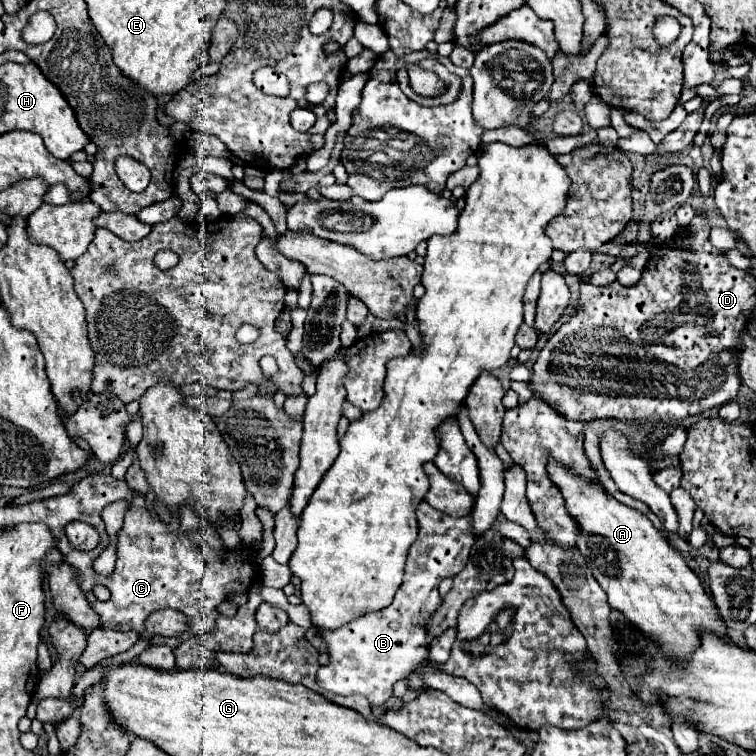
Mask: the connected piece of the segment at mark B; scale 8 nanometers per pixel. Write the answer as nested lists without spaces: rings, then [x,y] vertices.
[[[426,501],[418,505],[416,517],[418,517],[418,539],[412,543],[412,549],[408,551],[404,581],[396,591],[394,601],[386,609],[380,609],[376,613],[364,613],[364,617],[356,617],[356,621],[350,621],[340,629],[322,631],[330,657],[328,665],[320,667],[316,673],[316,681],[322,689],[332,693],[362,693],[372,707],[382,707],[392,697],[394,683],[400,681],[404,673],[416,669],[416,665],[426,657],[428,633],[424,629],[424,623],[440,607],[442,599],[438,595],[438,585],[444,577],[458,575],[464,569],[470,555],[470,547],[474,545],[474,535],[472,535],[472,519],[452,519],[446,513],[432,509]]]

